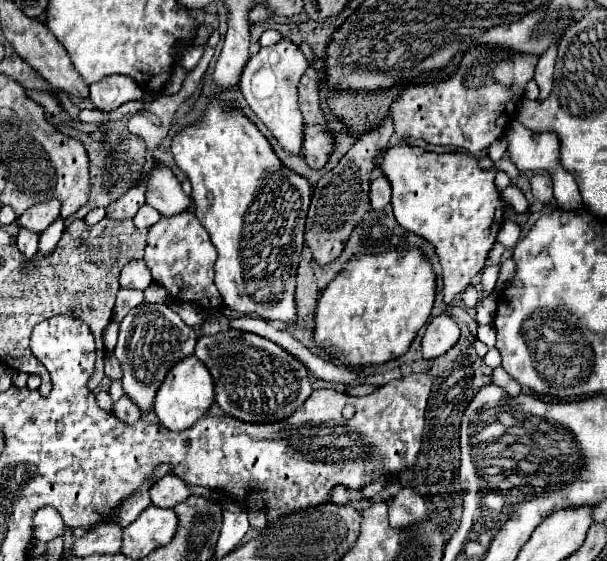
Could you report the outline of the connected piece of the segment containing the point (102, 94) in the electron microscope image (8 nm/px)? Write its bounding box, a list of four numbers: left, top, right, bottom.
[90,76,142,112]

